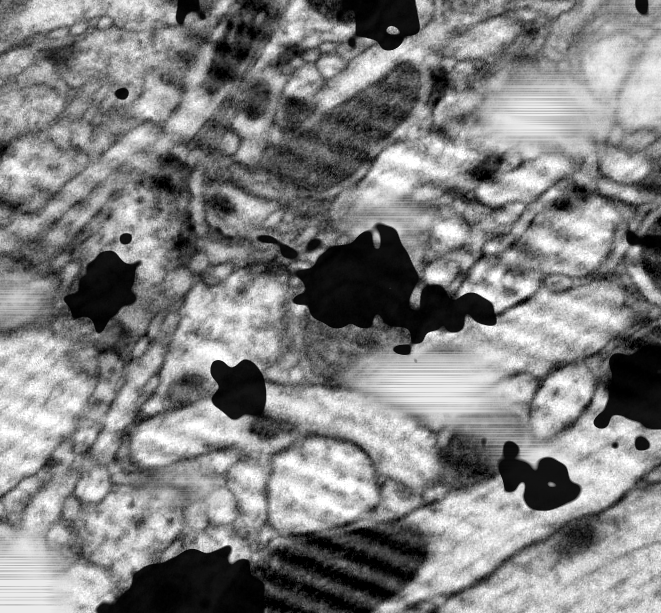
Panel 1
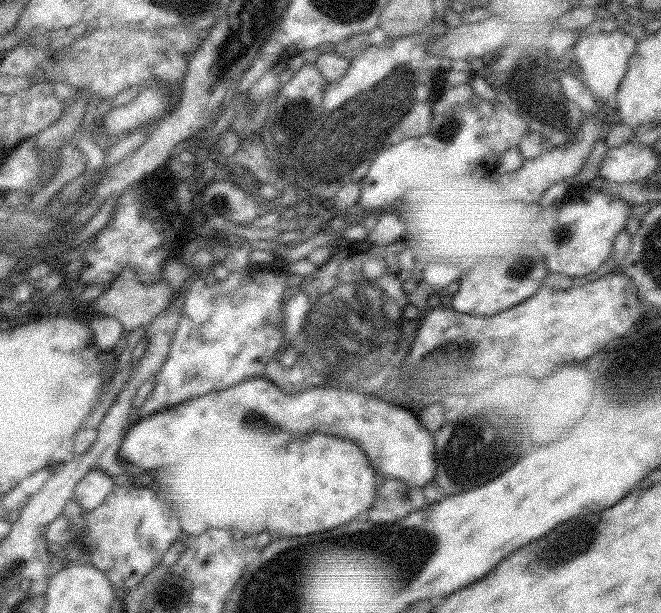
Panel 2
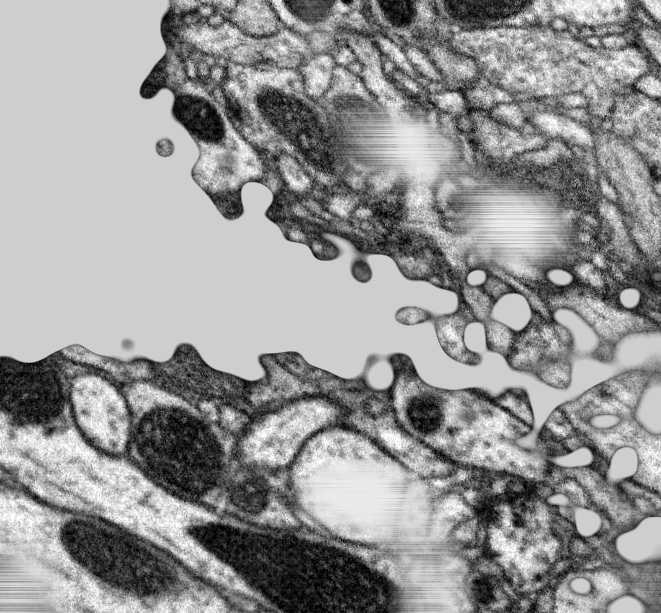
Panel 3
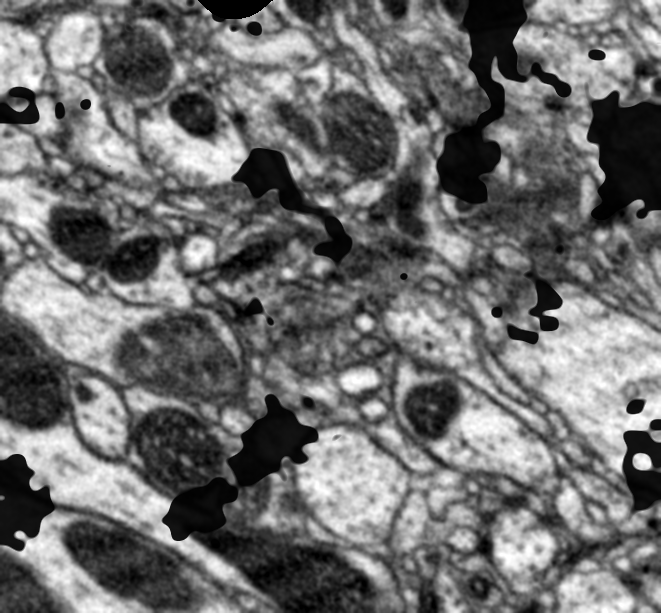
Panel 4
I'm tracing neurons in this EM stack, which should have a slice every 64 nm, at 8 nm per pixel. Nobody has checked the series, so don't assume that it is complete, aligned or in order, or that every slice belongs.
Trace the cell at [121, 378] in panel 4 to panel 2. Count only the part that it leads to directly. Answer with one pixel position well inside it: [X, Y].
[456, 354]

